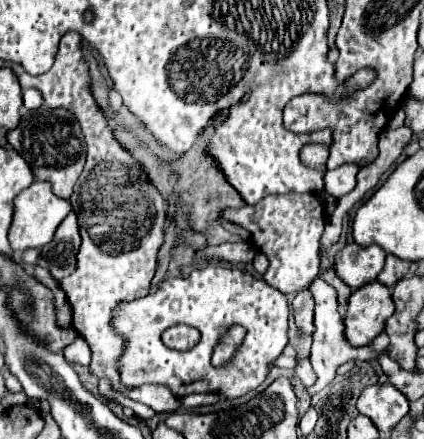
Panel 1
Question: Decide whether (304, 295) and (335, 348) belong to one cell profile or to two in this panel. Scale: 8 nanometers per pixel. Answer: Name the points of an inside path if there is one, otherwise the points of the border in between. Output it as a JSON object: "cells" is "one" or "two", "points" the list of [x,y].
{"cells":"two","points":[[307,288],[311,291],[311,294],[314,296],[315,301],[315,331],[312,336]]}

